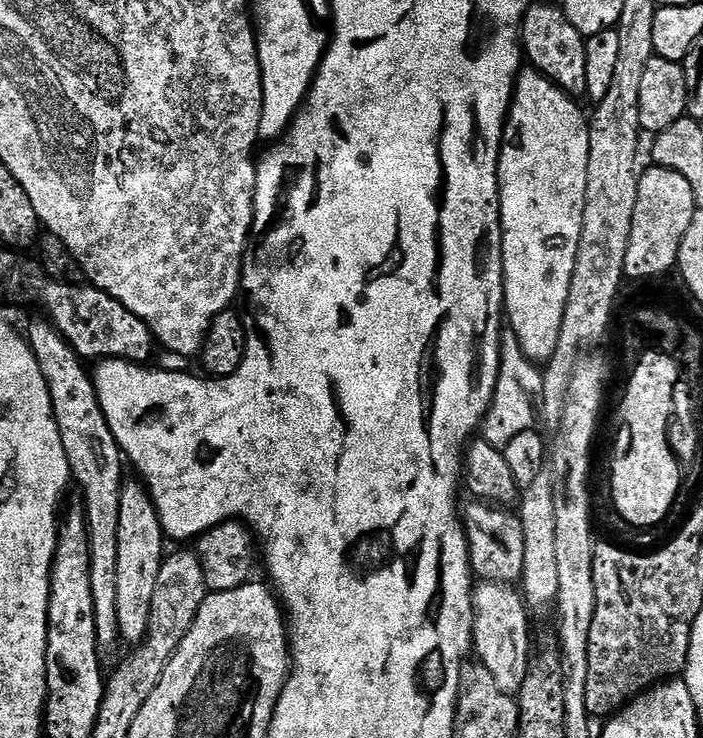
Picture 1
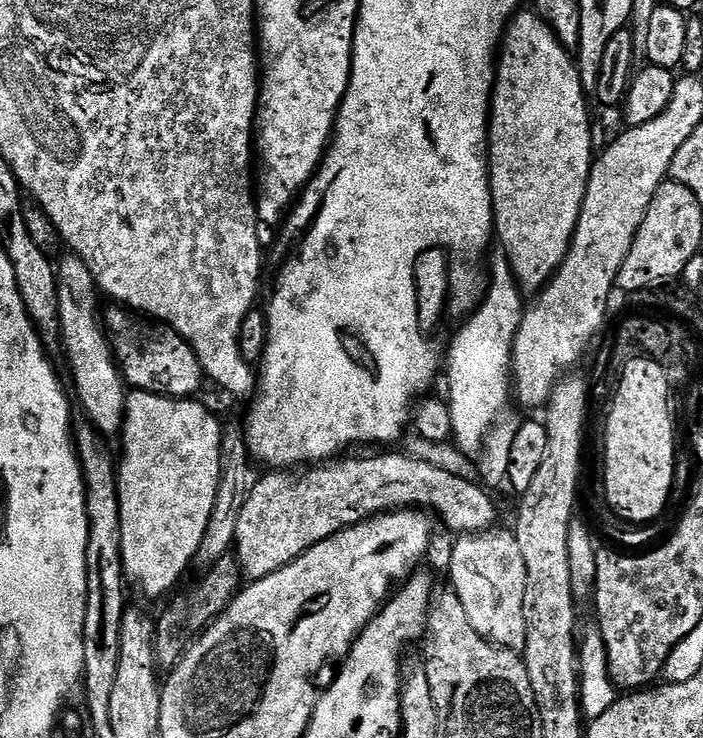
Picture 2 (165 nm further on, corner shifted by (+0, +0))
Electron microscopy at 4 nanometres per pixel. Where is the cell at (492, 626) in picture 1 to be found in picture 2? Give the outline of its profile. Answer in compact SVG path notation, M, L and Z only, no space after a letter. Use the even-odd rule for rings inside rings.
M515 531L470 532L459 537L460 540L452 548L452 561L448 564L448 572L452 575L450 587L456 591L462 606L466 606L466 618L470 618L470 626L482 634L490 643L499 648L508 648L512 652L523 653L526 646L526 614L524 599L526 598L526 562L522 558L522 550L516 541Z

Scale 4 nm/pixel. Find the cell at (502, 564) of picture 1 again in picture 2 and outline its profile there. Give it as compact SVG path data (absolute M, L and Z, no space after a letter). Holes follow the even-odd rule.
M388 452L385 456L364 456L361 460L344 459L333 458L327 462L316 462L299 470L272 470L267 473L269 476L261 475L257 479L254 490L250 490L250 498L246 498L246 506L242 506L234 545L245 581L261 580L282 570L306 550L310 550L310 546L330 538L343 528L360 524L368 517L378 516L382 512L427 510L435 514L438 520L440 515L441 522L450 531L456 532L455 534L486 532L495 525L492 524L496 520L493 493L475 479L472 481L464 476L455 476L428 460L411 460L410 457L399 456L396 452Z

